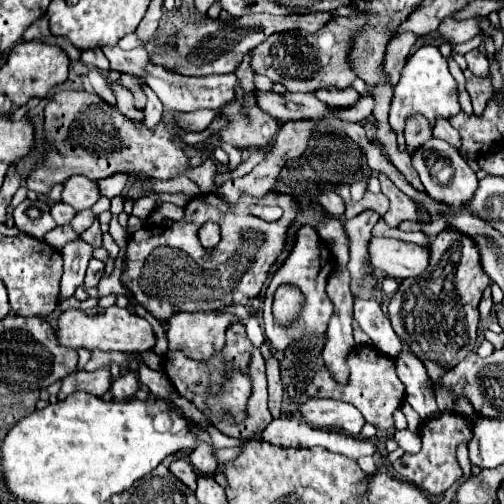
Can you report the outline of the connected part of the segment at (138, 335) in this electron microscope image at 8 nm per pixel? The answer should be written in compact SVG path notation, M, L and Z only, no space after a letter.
M116 305L102 309L66 309L58 317L56 339L62 347L68 349L88 349L88 351L124 351L124 353L142 353L154 347L152 327L144 317L132 315L128 309L120 309Z

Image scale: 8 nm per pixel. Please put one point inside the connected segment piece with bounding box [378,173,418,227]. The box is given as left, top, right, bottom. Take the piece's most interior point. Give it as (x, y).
(402, 207)

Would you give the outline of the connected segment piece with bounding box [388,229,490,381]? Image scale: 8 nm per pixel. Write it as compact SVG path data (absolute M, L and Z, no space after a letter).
M444 229L430 247L430 267L418 275L416 279L402 279L398 291L392 295L388 303L388 313L396 335L410 347L410 351L424 363L432 381L438 381L440 375L456 367L468 353L476 347L476 329L478 329L478 303L482 291L490 285L488 275L480 267L480 251L476 251L476 243L468 239L468 235L460 235L456 229Z

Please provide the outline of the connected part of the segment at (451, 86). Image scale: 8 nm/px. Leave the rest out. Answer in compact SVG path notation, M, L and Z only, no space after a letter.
M424 45L420 47L404 65L400 83L394 87L394 97L392 97L392 107L390 107L390 127L396 135L402 135L404 131L404 121L410 115L424 115L430 123L440 115L440 117L452 117L460 111L460 103L456 97L456 81L448 71L448 63L434 45Z

